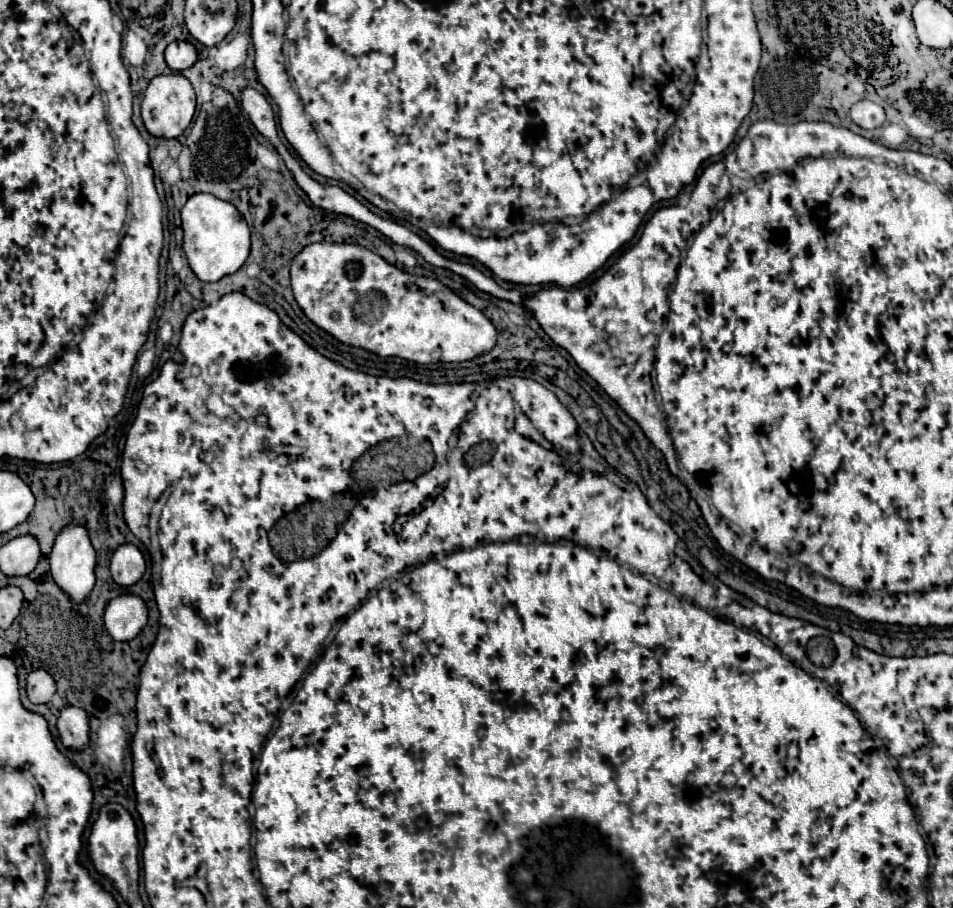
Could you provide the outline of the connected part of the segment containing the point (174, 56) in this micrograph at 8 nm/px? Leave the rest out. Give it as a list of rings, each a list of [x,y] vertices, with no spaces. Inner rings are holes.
[[[173,41],[165,49],[165,61],[173,71],[185,71],[197,61],[197,51],[187,41]]]

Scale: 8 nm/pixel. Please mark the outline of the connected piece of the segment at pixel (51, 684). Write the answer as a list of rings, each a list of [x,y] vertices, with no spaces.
[[[37,669],[27,675],[27,697],[31,703],[35,705],[49,703],[53,693],[55,693],[55,681],[47,671]]]

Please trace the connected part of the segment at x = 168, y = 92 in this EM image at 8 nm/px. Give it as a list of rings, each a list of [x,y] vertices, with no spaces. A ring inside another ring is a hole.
[[[159,75],[149,81],[145,99],[141,103],[141,115],[147,131],[157,139],[177,139],[191,123],[195,113],[195,93],[191,83],[183,75]]]

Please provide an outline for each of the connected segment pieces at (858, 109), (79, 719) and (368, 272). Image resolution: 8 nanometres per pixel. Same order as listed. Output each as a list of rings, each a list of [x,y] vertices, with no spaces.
[[[859,101],[851,107],[849,117],[861,127],[861,129],[877,129],[885,123],[885,111],[881,105],[873,103],[873,101]]]
[[[65,707],[57,719],[57,731],[63,747],[83,751],[89,745],[89,719],[79,707]]]
[[[313,243],[307,245],[299,255],[293,257],[291,261],[291,287],[293,287],[293,295],[295,301],[299,303],[299,307],[303,309],[303,313],[323,331],[327,331],[329,335],[333,335],[337,341],[345,343],[345,345],[353,345],[353,347],[361,347],[365,351],[371,351],[379,357],[401,357],[407,361],[415,361],[415,363],[439,363],[439,361],[447,361],[447,363],[461,363],[461,361],[469,361],[475,359],[483,353],[493,351],[493,347],[497,345],[497,329],[491,325],[491,321],[473,305],[465,303],[461,297],[457,297],[453,291],[449,291],[443,283],[439,283],[437,279],[427,279],[427,277],[417,277],[417,275],[409,275],[401,269],[397,269],[395,265],[389,265],[383,257],[379,257],[377,253],[359,247],[359,245],[349,245],[349,243]]]

